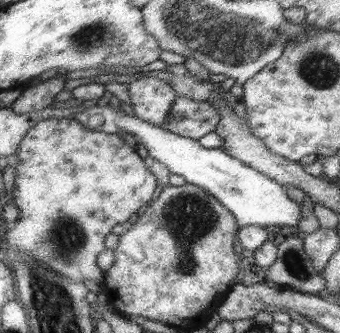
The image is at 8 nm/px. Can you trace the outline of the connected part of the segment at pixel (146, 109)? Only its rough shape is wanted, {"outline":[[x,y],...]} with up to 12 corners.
{"outline":[[142,77],[129,84],[132,112],[164,127],[173,86]]}

